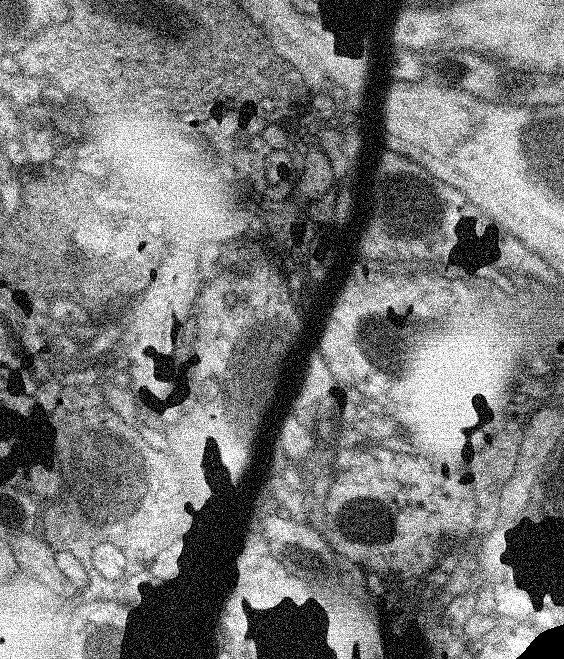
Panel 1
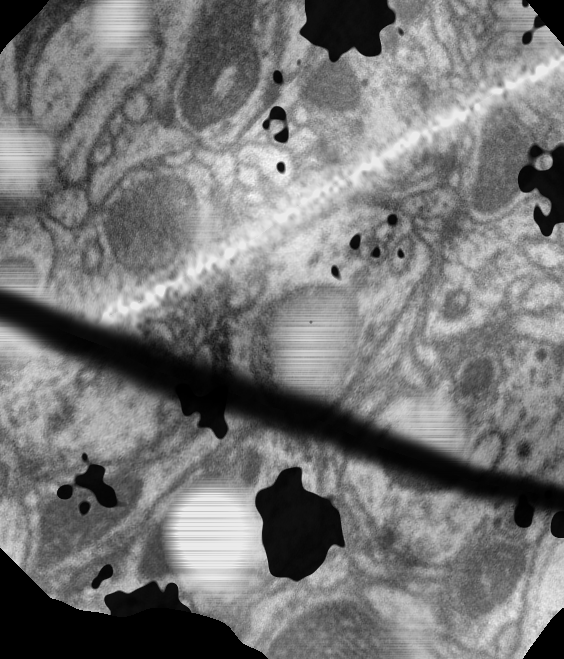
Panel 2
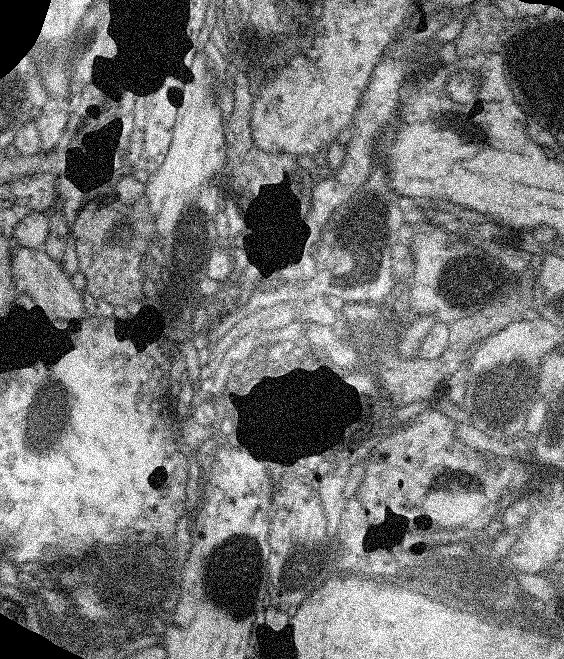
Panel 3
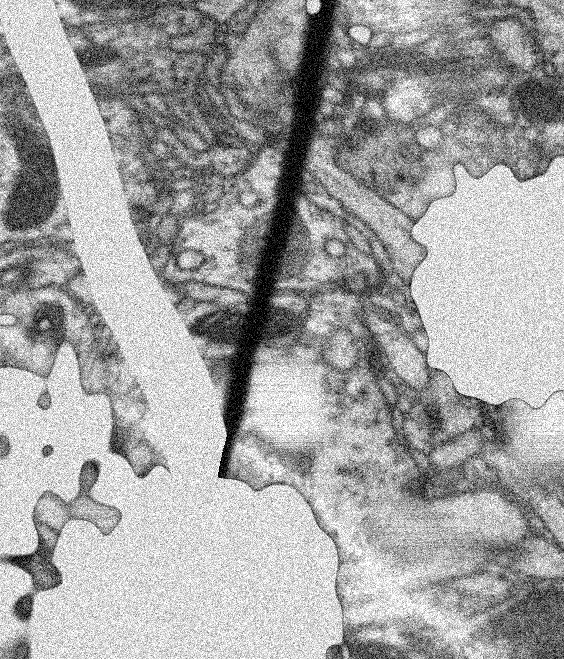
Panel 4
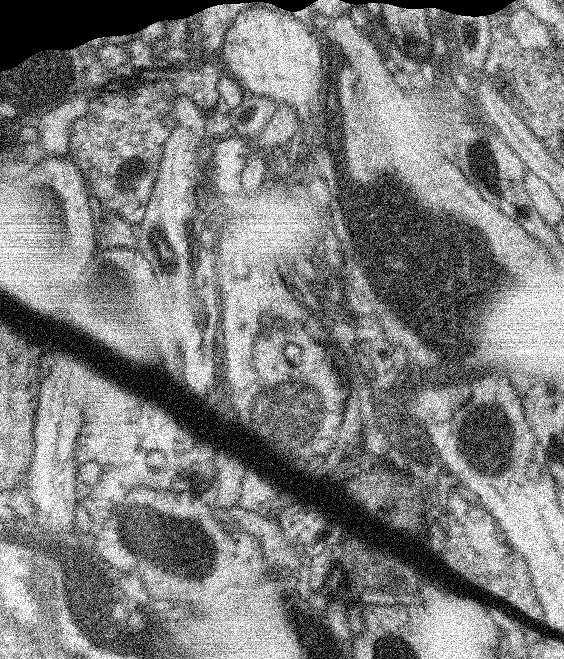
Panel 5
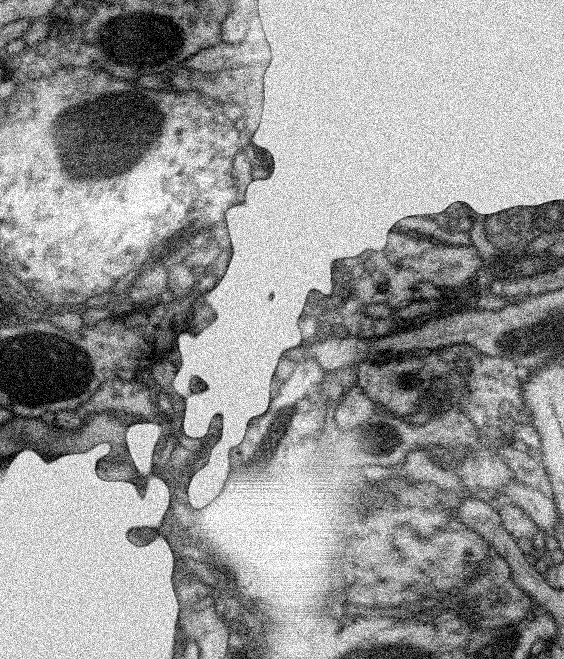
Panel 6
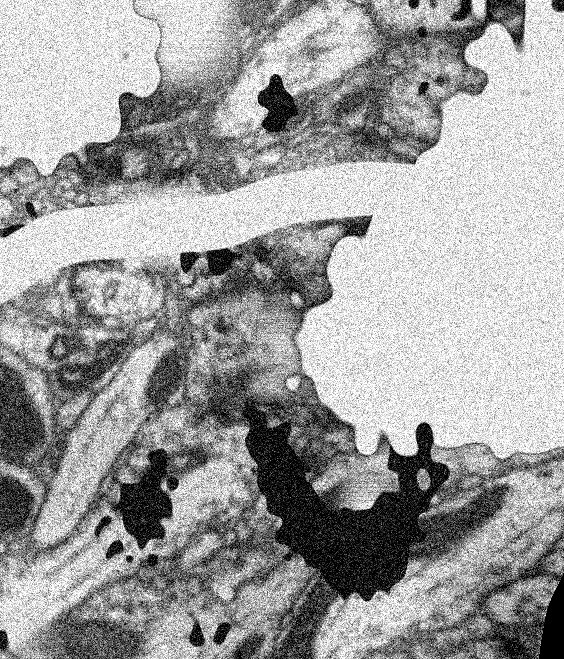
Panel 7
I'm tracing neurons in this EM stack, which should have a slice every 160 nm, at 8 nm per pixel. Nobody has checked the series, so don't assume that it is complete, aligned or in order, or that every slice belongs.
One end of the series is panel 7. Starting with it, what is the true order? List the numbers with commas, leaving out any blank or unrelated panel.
7, 5, 4, 1, 2, 6, 3

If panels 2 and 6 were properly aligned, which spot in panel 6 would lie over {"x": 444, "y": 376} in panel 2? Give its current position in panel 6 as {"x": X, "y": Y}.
{"x": 363, "y": 414}

